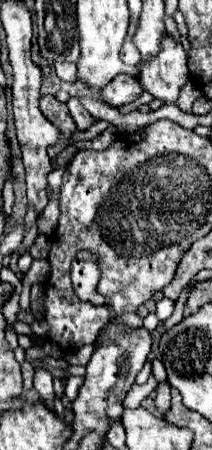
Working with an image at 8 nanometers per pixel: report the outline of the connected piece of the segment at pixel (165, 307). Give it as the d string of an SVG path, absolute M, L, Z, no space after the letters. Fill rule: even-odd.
M167 298L159 300L159 302L157 302L157 310L155 310L157 318L159 318L161 322L163 322L163 320L167 320L167 318L173 314L173 306L175 306L175 302L173 302L173 300L167 300Z

